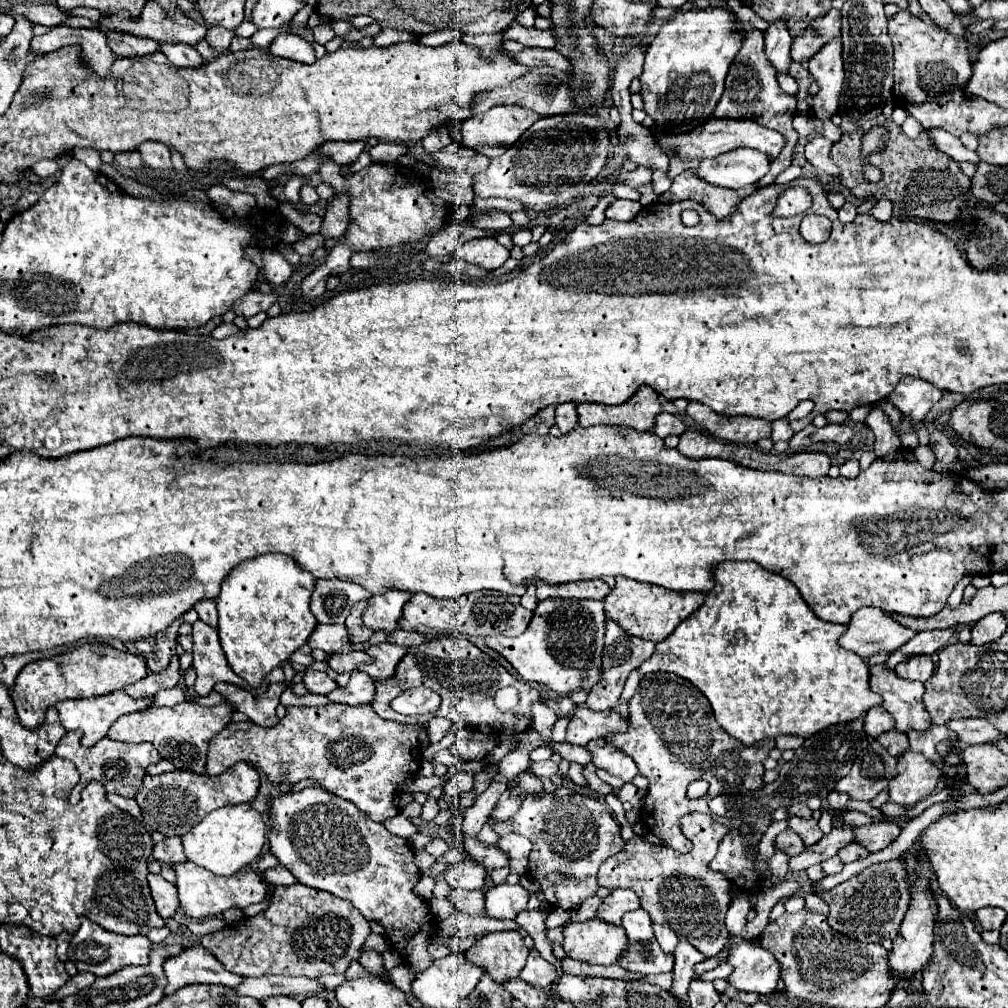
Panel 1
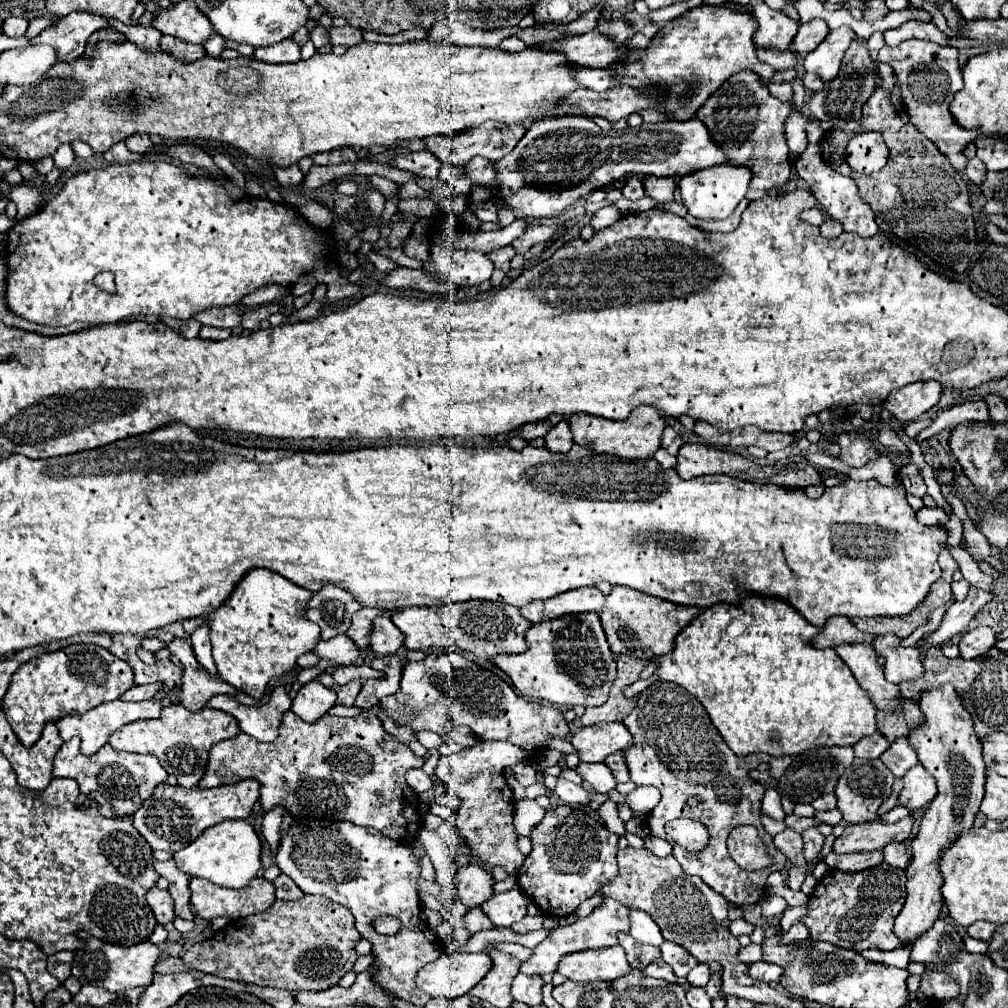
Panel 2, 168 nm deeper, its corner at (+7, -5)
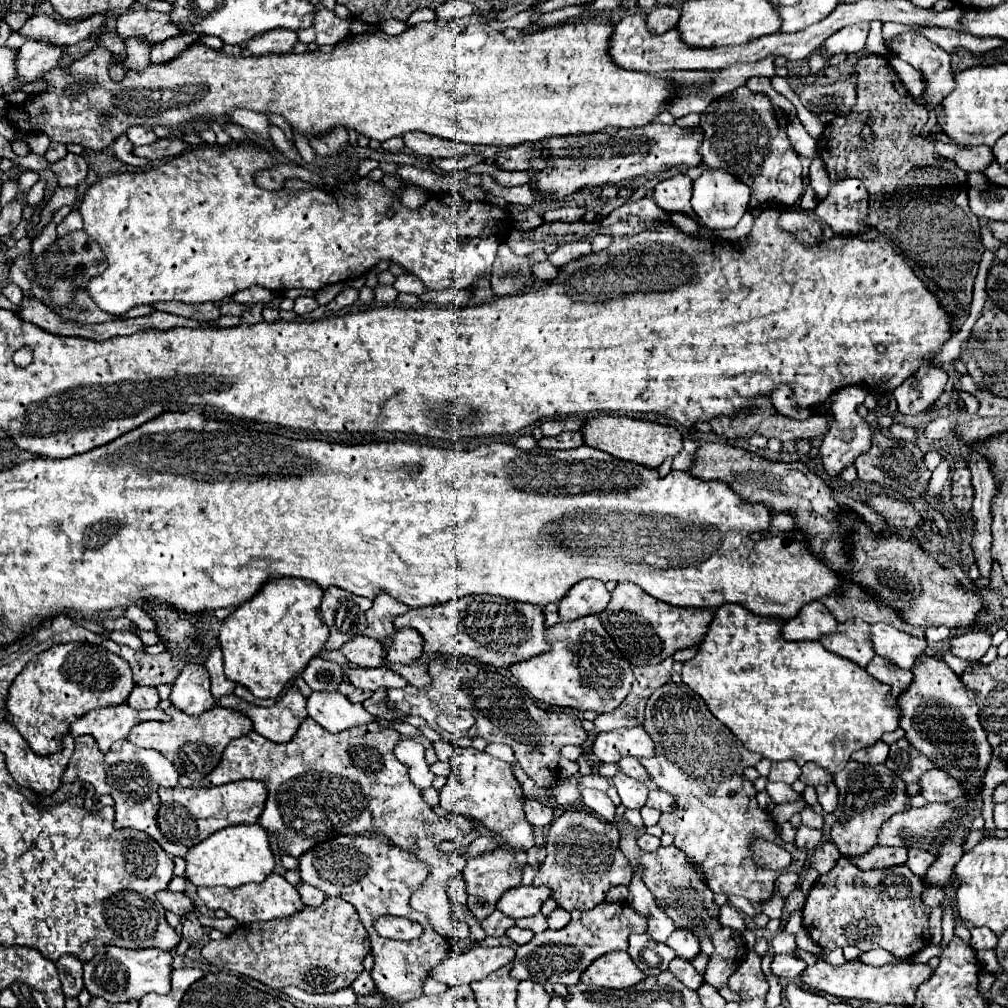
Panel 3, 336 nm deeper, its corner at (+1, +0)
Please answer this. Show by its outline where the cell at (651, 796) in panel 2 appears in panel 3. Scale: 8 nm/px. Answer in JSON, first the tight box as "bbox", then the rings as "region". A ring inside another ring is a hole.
{"bbox":[647,790,675,812],"region":[[[653,790],[653,792],[649,792],[647,806],[655,808],[659,812],[667,812],[667,810],[675,808],[675,798],[671,798],[669,794],[665,794],[663,790]]]}

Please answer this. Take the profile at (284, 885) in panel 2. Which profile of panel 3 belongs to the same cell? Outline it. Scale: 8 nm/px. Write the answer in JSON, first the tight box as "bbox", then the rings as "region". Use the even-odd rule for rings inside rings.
{"bbox":[297,884,327,906],"region":[[[299,884],[297,886],[299,894],[301,894],[301,900],[307,904],[307,906],[321,906],[321,902],[325,902],[327,894],[323,894],[321,890],[309,886],[309,884]]]}

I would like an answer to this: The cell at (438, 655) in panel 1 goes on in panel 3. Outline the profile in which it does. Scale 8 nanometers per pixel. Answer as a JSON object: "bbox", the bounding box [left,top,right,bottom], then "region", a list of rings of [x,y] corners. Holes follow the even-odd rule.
{"bbox":[389,658,587,788],"region":[[[437,658],[429,664],[429,676],[431,676],[431,688],[429,690],[419,690],[411,684],[407,684],[405,688],[395,688],[395,690],[389,690],[389,700],[395,702],[395,708],[401,712],[401,714],[415,714],[415,716],[421,716],[427,726],[431,726],[433,730],[437,730],[443,738],[451,738],[451,734],[443,732],[437,724],[435,724],[435,718],[431,718],[431,712],[437,712],[437,710],[445,710],[449,704],[455,704],[455,706],[461,706],[461,708],[467,708],[473,712],[475,716],[475,726],[471,726],[469,732],[465,732],[467,736],[481,736],[485,738],[487,742],[503,742],[507,746],[513,748],[515,752],[515,758],[517,762],[523,766],[525,774],[535,780],[537,788],[549,788],[553,784],[553,780],[557,778],[557,764],[559,764],[559,756],[561,756],[561,748],[567,746],[567,744],[585,744],[587,740],[587,732],[583,730],[581,726],[581,720],[575,716],[569,716],[567,712],[557,712],[557,710],[543,710],[539,708],[527,694],[525,690],[517,684],[517,680],[507,674],[507,672],[499,672],[499,670],[491,670],[491,668],[485,668],[485,666],[479,666],[479,664],[471,664],[471,662],[463,662],[463,660],[451,660],[451,658]]]}

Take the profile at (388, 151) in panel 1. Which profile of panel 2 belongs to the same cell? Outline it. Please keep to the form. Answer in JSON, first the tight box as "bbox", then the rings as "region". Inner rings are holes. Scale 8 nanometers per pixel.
{"bbox":[405,151,439,177],"region":[[[429,151],[421,153],[409,153],[405,155],[405,169],[417,171],[421,177],[439,177],[439,159],[435,155],[429,155]]]}

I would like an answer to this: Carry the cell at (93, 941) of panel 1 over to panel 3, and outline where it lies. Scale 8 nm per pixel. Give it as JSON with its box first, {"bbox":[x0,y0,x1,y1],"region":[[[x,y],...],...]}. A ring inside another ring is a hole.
{"bbox":[85,946,173,1002],"region":[[[109,946],[105,954],[95,956],[85,962],[85,988],[91,996],[105,998],[107,1002],[129,1002],[141,1000],[149,992],[167,994],[171,988],[171,972],[173,972],[173,956],[167,950],[145,948],[145,950],[125,950],[117,946]]]}

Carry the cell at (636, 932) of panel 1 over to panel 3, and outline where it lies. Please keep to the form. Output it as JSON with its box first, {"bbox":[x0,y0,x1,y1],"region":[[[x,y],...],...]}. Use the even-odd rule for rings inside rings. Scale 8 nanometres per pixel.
{"bbox":[627,934,675,976],"region":[[[631,934],[627,952],[637,968],[643,970],[647,976],[659,976],[675,958],[675,952],[671,948],[655,942],[649,934]]]}

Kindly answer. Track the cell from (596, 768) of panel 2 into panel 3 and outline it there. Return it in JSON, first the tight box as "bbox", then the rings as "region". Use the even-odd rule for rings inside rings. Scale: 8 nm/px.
{"bbox":[613,772,649,808],"region":[[[619,772],[615,778],[613,778],[613,784],[617,786],[617,792],[621,796],[621,802],[625,808],[633,808],[633,798],[635,800],[635,806],[641,808],[645,806],[645,800],[647,800],[647,794],[649,794],[649,788],[633,778],[627,778],[623,772]]]}

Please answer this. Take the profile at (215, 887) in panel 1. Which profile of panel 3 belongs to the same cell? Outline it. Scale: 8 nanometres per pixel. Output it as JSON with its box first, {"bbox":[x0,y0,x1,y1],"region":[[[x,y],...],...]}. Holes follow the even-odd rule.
{"bbox":[197,872,303,924],"region":[[[275,872],[269,874],[259,884],[247,884],[247,886],[239,886],[235,890],[223,888],[223,886],[215,886],[215,888],[201,886],[201,888],[197,888],[197,894],[209,910],[223,908],[229,916],[233,916],[241,924],[251,924],[251,922],[261,922],[261,920],[275,920],[275,918],[289,918],[289,916],[297,914],[303,908],[303,902],[301,902],[301,896],[299,896],[297,888],[291,886],[281,874],[275,874]]]}

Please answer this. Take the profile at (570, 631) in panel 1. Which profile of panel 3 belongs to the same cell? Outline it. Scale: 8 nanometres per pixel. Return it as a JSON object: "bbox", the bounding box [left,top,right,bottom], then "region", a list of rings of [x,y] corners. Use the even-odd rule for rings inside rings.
{"bbox":[509,614,635,714],"region":[[[591,614],[573,622],[559,622],[557,626],[547,628],[545,638],[551,644],[549,652],[509,668],[537,702],[603,714],[615,710],[627,698],[635,680],[631,664],[623,658],[611,636],[605,632],[599,616]]]}

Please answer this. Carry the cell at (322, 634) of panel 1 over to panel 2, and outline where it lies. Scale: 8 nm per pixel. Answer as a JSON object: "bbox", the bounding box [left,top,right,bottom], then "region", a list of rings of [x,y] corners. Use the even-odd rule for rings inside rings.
{"bbox":[315,635,359,665],"region":[[[335,635],[329,641],[319,641],[315,651],[317,657],[327,659],[327,661],[335,661],[339,665],[351,665],[357,657],[359,657],[359,647],[347,637],[347,635]]]}

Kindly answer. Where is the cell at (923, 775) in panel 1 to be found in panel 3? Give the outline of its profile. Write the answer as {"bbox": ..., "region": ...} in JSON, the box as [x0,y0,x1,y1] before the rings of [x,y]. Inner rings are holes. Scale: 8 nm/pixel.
{"bbox":[921,768,967,802],"region":[[[935,768],[921,776],[921,794],[927,802],[953,802],[967,794],[967,786],[957,778],[951,778],[943,770]]]}

